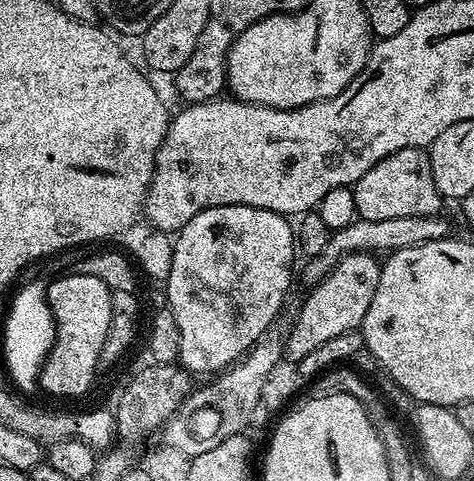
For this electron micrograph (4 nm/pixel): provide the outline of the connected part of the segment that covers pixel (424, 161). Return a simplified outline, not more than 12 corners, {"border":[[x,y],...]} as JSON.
{"border":[[406,147],[353,184],[365,221],[440,214],[431,156]]}

